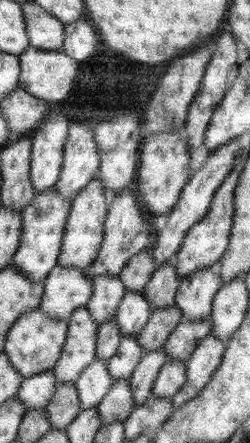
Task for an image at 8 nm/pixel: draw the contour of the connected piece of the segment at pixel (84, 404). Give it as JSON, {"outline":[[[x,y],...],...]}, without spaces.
{"outline":[[[96,359],[90,363],[74,381],[79,394],[80,409],[91,409],[105,397],[113,380],[108,372],[108,361]]]}

